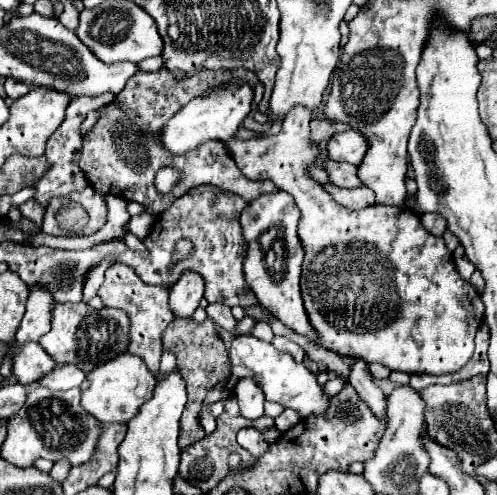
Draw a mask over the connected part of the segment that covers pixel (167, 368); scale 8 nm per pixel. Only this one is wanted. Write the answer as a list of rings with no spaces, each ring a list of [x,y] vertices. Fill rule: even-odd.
[[[163,349],[160,362],[160,369],[158,375],[156,376],[156,379],[162,380],[162,378],[166,376],[166,374],[169,374],[170,372],[174,371],[175,368],[176,355],[174,355],[173,353],[166,349]]]

